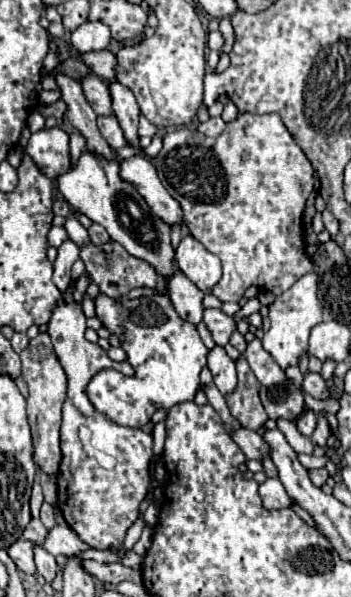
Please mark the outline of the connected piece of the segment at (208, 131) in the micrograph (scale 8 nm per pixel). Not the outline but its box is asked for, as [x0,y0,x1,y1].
[198,118,226,136]

